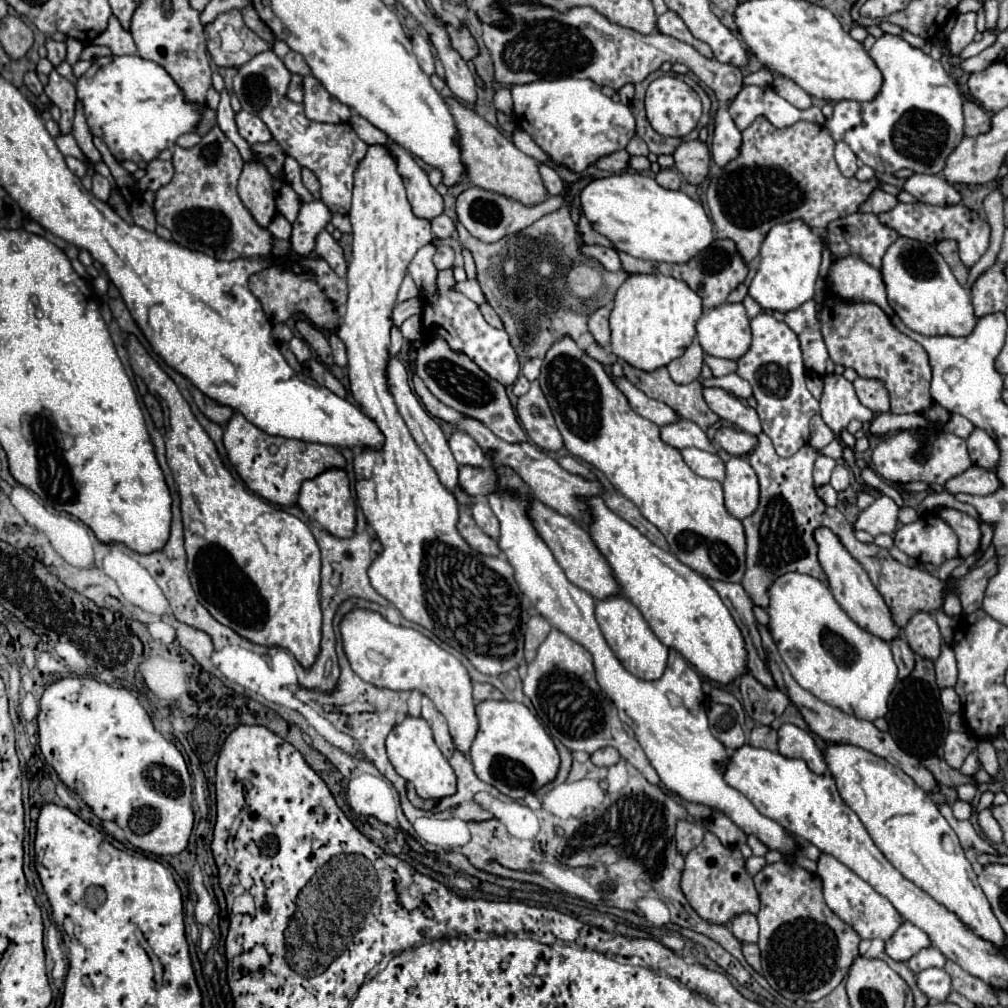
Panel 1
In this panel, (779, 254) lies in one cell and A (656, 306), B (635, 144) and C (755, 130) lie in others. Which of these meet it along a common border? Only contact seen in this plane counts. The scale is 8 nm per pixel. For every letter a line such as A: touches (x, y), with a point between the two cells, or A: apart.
A: apart
B: apart
C: touches (783, 222)

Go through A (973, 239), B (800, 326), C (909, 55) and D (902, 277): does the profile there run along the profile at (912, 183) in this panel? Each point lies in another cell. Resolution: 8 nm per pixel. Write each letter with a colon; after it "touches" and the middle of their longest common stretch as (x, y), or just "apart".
A: touches (939, 205)
B: apart
C: touches (927, 174)
D: apart

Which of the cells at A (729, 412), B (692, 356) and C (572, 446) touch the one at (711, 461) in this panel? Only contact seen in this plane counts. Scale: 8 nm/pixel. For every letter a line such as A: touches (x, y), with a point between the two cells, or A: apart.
A: apart
B: apart
C: touches (694, 471)

